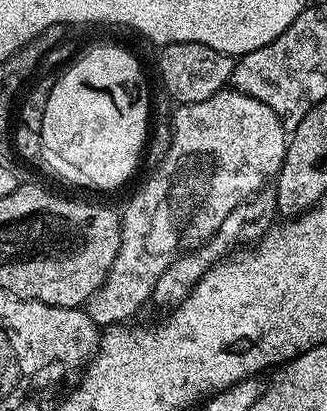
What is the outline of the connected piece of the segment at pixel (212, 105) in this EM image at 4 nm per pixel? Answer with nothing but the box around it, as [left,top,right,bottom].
[85,87,288,327]

